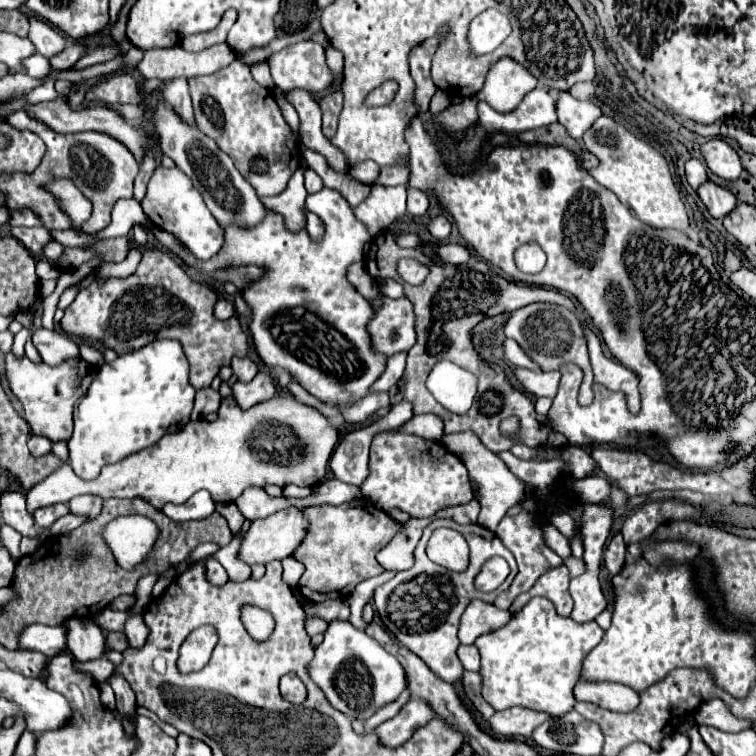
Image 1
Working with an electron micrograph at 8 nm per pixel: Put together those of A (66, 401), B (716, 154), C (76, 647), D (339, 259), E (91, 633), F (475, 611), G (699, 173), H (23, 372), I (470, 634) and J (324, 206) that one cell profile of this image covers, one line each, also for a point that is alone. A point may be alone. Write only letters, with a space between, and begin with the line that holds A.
A H
B
C E
D J
F I
G

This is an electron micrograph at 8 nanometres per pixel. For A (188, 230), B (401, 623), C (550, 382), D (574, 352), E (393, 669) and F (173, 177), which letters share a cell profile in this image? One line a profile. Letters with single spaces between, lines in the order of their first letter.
A F
B
C
D
E

